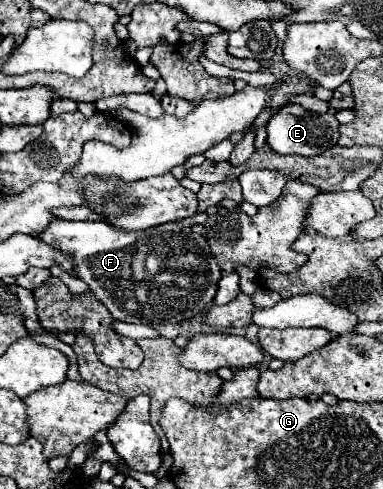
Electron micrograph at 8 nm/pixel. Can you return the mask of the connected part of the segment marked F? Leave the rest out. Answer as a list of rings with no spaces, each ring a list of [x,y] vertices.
[[[51,220],[51,224],[35,236],[57,250],[71,254],[79,278],[89,284],[91,292],[99,302],[105,304],[109,314],[121,322],[145,326],[177,324],[203,312],[217,294],[217,282],[221,272],[211,256],[205,236],[195,234],[191,228],[179,226],[175,222],[167,222],[163,226],[155,226],[141,232],[123,232],[105,222]]]

